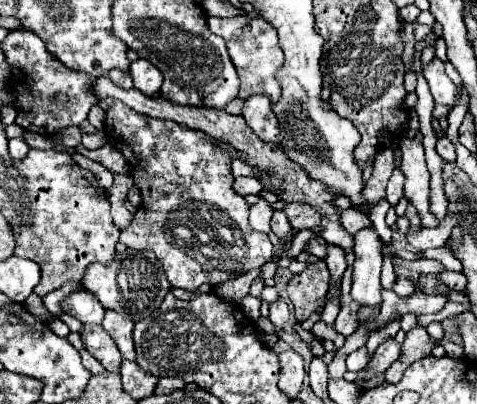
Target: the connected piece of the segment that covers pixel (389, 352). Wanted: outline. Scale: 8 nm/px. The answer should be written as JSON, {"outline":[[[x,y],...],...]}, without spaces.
{"outline":[[[389,339],[389,341],[385,341],[383,345],[377,347],[371,363],[363,371],[345,373],[343,379],[345,381],[361,381],[361,379],[371,379],[371,377],[375,377],[379,373],[385,373],[389,369],[389,365],[399,359],[399,351],[401,351],[401,347],[397,345],[397,341],[395,339]]]}

